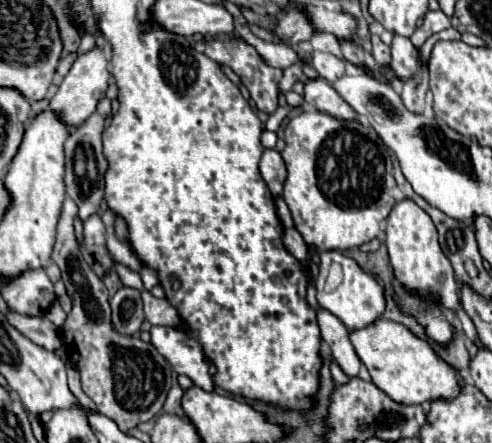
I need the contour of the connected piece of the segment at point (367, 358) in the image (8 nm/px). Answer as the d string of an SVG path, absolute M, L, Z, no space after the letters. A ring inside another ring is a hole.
M378 319L374 325L366 329L352 331L350 341L362 363L368 367L372 383L396 403L414 405L436 399L450 401L460 395L462 389L460 373L450 363L440 359L428 341L416 337L408 327L400 323Z

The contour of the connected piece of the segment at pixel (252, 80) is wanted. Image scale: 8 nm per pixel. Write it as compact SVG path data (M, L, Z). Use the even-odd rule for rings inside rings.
M218 37L218 39L210 39L204 47L204 53L214 59L216 63L224 63L228 65L238 77L240 81L246 85L246 89L250 91L250 97L254 99L256 107L268 115L272 115L278 107L278 83L282 79L282 69L274 69L270 65L266 65L260 55L246 43L242 43L240 39L234 37Z

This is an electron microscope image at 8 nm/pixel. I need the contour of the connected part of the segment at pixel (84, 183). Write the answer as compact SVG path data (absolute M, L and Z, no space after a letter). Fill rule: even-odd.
M92 113L84 125L74 129L66 143L64 143L64 155L66 155L66 195L78 205L78 215L82 221L86 221L90 215L98 213L98 207L104 199L104 173L108 171L108 161L102 153L102 131L104 131L104 117L98 113Z

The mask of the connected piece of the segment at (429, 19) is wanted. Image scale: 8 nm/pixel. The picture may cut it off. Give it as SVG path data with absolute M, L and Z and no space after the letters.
M438 9L438 11L428 11L426 13L426 17L424 17L424 21L422 21L422 25L414 31L414 35L410 37L410 41L416 45L416 47L422 47L422 43L430 37L430 35L434 35L434 33L438 33L438 31L442 31L442 29L448 29L450 27L450 19Z

